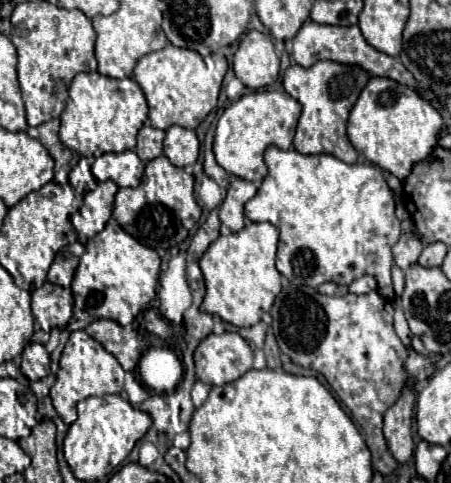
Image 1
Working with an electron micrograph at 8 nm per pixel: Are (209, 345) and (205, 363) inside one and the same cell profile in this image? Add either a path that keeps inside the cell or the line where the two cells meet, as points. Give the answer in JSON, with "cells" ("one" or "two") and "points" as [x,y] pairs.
{"cells":"one","points":[[208,363]]}

